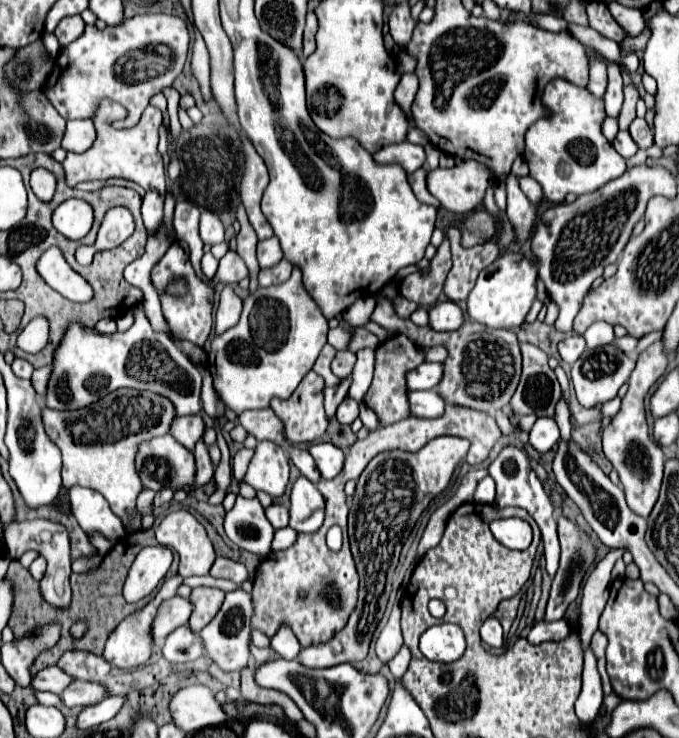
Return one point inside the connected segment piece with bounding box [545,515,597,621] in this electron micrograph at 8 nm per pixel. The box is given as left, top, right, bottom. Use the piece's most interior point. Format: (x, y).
(577, 551)

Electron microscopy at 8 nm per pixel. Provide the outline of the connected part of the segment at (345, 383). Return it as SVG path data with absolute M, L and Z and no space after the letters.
M345 377L345 379L341 379L341 383L337 387L327 387L325 389L325 411L327 411L329 419L335 415L337 405L347 397L349 385L351 385L351 377Z

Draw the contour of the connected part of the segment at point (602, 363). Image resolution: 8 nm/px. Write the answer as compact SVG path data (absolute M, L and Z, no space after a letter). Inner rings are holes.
M613 343L597 347L597 349L585 349L583 355L573 363L571 367L571 383L577 395L577 401L589 409L595 405L603 405L605 401L613 399L619 391L619 387L629 379L631 371L635 367L635 361L627 357L623 351L619 351Z

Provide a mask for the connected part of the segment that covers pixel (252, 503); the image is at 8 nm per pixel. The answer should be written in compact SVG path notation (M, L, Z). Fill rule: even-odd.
M237 495L231 511L225 515L225 533L241 549L265 557L271 551L273 527L265 517L265 509L259 499L247 499Z

